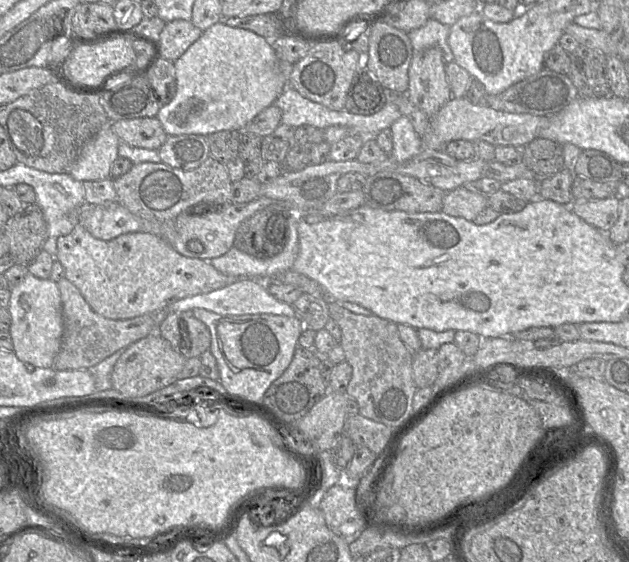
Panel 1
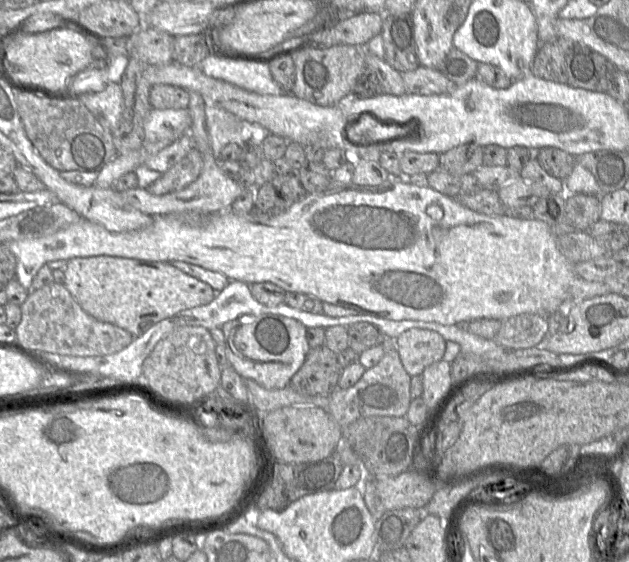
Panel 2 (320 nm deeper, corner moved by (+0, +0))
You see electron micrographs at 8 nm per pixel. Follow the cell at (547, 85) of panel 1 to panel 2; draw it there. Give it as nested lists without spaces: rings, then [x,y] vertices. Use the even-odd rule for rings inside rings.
[[[419,65],[413,71],[400,73],[403,79],[406,93],[416,95],[441,95],[452,93],[456,84],[448,79],[438,69],[431,69]]]

